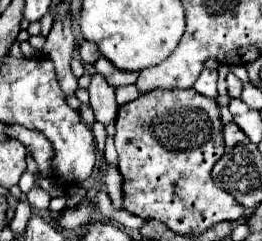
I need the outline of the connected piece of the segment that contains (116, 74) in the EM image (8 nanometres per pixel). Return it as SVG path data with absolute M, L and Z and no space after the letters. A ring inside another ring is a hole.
M101 57L101 59L95 63L95 71L101 73L101 75L107 79L107 83L113 85L113 87L135 83L137 77L139 77L139 73L135 73L135 71L121 71L121 69L117 69L117 67L115 67L109 59L105 59L105 57Z

